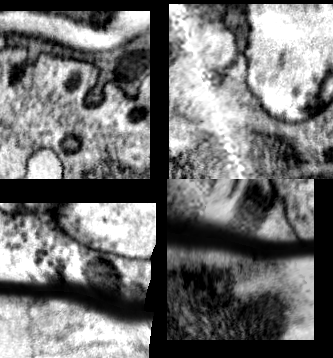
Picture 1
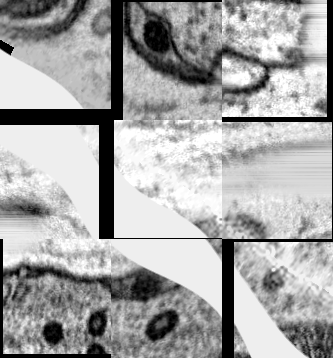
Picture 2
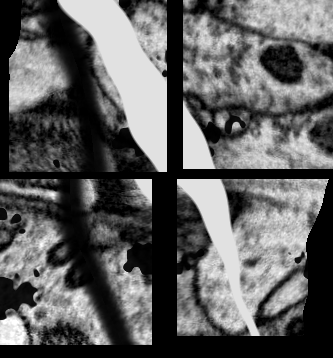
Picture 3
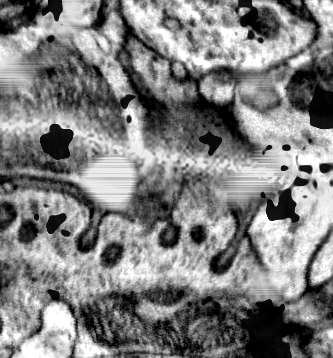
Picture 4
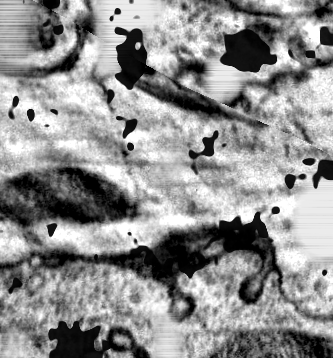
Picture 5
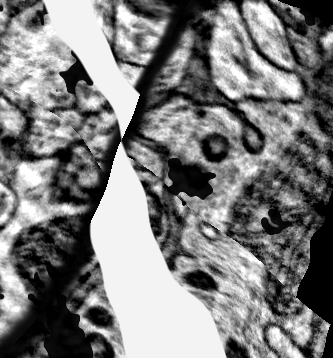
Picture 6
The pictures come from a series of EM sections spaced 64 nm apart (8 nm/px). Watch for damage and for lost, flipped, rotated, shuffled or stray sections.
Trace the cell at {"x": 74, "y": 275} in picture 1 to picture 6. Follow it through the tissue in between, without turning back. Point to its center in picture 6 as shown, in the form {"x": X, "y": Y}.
{"x": 45, "y": 46}

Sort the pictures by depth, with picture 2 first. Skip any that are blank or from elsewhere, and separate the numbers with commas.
2, 5, 1, 3, 4, 6

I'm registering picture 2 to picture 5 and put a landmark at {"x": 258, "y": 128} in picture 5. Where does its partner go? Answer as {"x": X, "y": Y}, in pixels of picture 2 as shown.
{"x": 245, "y": 99}

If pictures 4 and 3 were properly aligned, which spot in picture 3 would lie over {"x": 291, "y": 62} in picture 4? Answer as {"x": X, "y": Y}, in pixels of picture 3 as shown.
{"x": 305, "y": 107}

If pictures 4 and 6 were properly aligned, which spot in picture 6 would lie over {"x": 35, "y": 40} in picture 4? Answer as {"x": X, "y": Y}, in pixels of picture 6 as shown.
{"x": 10, "y": 261}

